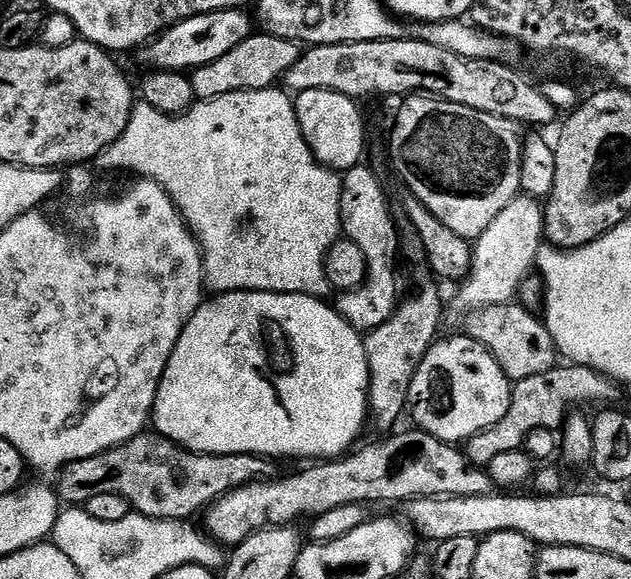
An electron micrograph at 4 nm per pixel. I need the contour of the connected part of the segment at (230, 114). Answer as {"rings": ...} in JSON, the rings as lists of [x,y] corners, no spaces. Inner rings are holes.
{"rings":[[[276,86],[265,90],[235,91],[233,94],[221,94],[221,98],[203,100],[192,104],[188,112],[180,116],[166,116],[153,106],[139,102],[131,111],[129,126],[125,126],[125,134],[113,142],[95,159],[94,167],[104,168],[111,172],[136,172],[136,177],[157,182],[173,198],[177,210],[183,216],[187,227],[195,233],[195,238],[203,249],[203,278],[206,287],[212,293],[224,292],[288,292],[289,294],[305,294],[327,298],[333,289],[325,274],[325,258],[329,250],[336,247],[341,236],[343,219],[341,218],[341,194],[343,181],[340,173],[333,172],[324,164],[318,164],[314,154],[309,150],[305,138],[301,134],[301,126],[295,117],[295,101],[282,87]]]}

